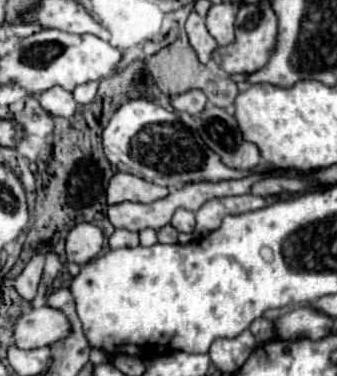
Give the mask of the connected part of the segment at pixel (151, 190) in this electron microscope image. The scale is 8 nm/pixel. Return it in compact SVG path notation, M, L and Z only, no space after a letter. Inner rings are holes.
M116 173L110 179L106 193L108 193L108 205L118 205L124 201L152 203L156 199L166 197L168 189L154 185L154 183L148 183L148 181L132 175L132 173Z

